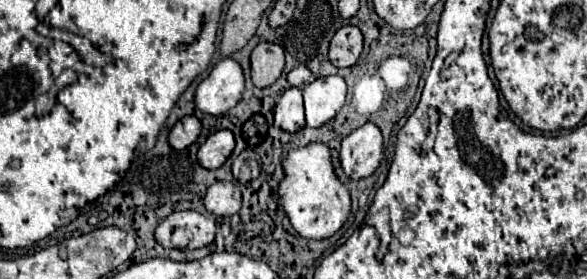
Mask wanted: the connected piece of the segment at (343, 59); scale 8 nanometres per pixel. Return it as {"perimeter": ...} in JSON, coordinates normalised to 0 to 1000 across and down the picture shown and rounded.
{"perimeter":[[[586,90],[562,147],[562,226],[572,240],[600,240],[617,190],[620,133],[610,97]]]}

